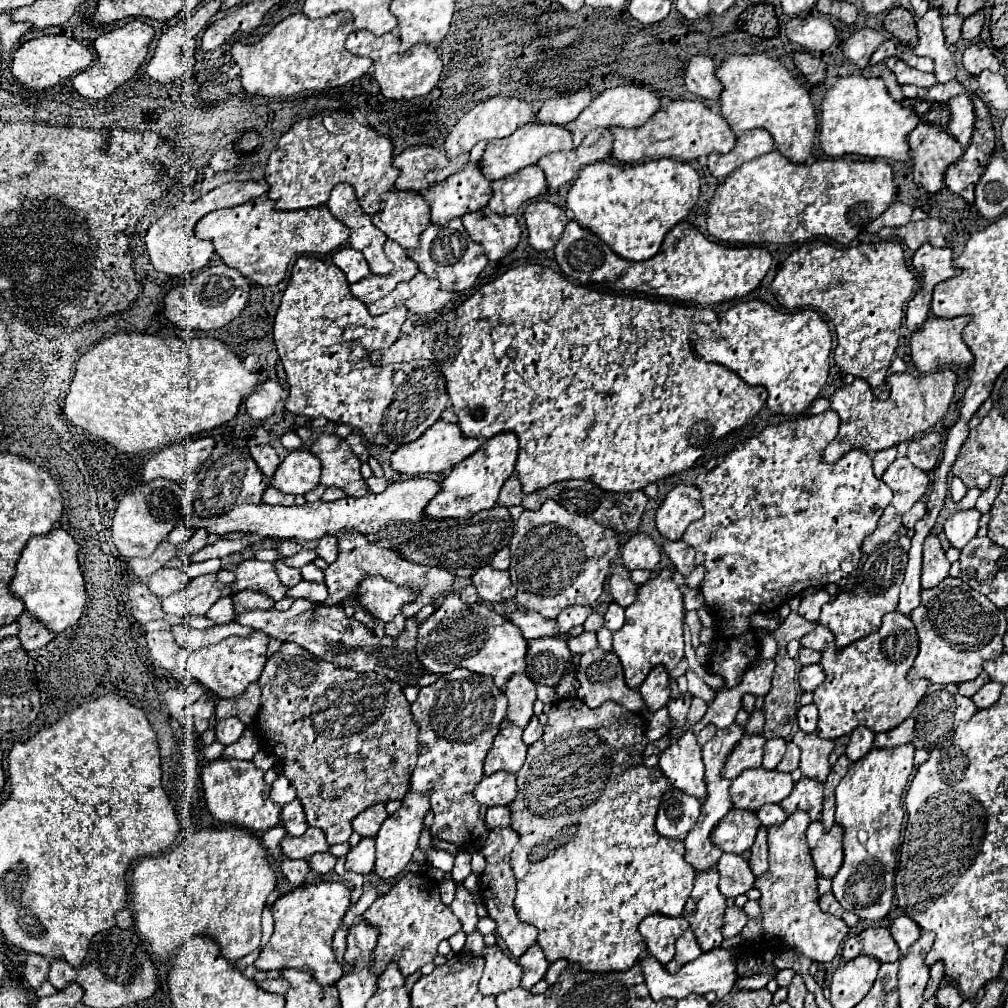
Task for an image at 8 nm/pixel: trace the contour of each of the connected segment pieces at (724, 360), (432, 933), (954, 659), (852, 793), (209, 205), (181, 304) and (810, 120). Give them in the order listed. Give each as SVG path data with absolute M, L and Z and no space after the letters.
M754 299L728 309L718 325L718 317L712 309L696 309L698 321L688 339L690 349L694 349L700 359L730 367L748 385L766 387L768 409L772 413L800 415L812 405L826 383L832 351L830 327L816 311L804 309L796 313L780 313L768 303Z
M406 873L388 893L374 901L366 909L364 921L380 931L374 961L376 975L380 975L390 961L400 965L402 975L418 971L422 965L434 961L436 947L442 939L448 939L462 929L462 923L452 909L440 901L438 883L428 883L426 877L416 873Z
M948 577L944 579L936 589L926 589L922 591L922 603L910 613L910 619L918 631L918 641L920 641L920 651L918 657L908 673L908 679L928 679L930 683L940 683L940 685L960 685L966 681L972 681L978 677L982 671L982 663L988 659L996 659L1002 649L1002 637L1006 633L1006 617L1004 611L998 609L988 597L972 591L962 579Z
M900 745L894 749L872 749L866 757L862 757L860 761L852 763L846 777L840 781L840 785L836 787L836 823L844 829L844 863L840 867L840 871L836 873L836 877L832 879L832 893L838 899L838 903L848 909L854 911L856 915L862 915L862 919L868 921L880 921L890 913L892 907L892 899L894 899L894 871L896 871L896 855L898 855L898 847L900 847L900 833L902 833L902 821L904 821L904 803L902 797L906 793L906 785L908 785L908 777L914 769L914 745Z
M234 181L234 183L226 183L226 185L216 187L214 191L202 195L200 199L196 199L192 203L182 201L178 207L172 207L172 211L166 211L156 223L150 225L148 235L146 235L146 251L148 251L152 267L156 271L162 271L162 273L166 273L166 275L171 277L178 277L204 269L208 265L212 253L214 253L214 247L208 241L198 239L194 235L196 223L204 215L208 215L210 211L242 205L242 203L246 203L250 199L262 197L266 191L268 191L268 183L266 181L246 181L246 183Z
M212 265L192 277L188 283L178 285L164 297L164 317L180 329L182 339L192 338L196 331L210 331L228 325L236 319L248 303L250 285L236 269L228 265Z
M766 53L758 55L732 55L722 61L716 71L716 77L724 85L720 97L720 113L732 129L738 133L748 129L766 129L776 149L788 157L792 163L806 163L812 153L814 135L816 135L816 109L812 105L810 93L802 87L798 79L776 59L770 59Z

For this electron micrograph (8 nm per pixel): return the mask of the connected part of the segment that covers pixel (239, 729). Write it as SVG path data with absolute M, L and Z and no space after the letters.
M230 717L224 721L216 723L216 739L224 745L232 745L240 739L240 735L244 733L244 723L238 717Z

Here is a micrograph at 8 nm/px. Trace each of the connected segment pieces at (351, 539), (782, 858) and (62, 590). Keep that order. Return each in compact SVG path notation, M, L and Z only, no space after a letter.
M348 533L348 535L338 535L340 541L340 553L338 559L328 565L326 573L326 587L328 587L328 599L324 601L324 605L340 605L342 599L350 593L356 593L356 587L360 585L360 579L364 579L364 575L384 575L386 579L392 579L394 583L400 585L408 585L412 589L418 591L418 599L416 603L410 603L408 607L404 607L402 615L412 617L414 613L418 613L422 609L422 605L432 603L434 599L438 599L440 595L448 595L454 577L438 567L428 567L428 565L418 565L418 563L410 563L406 559L400 559L400 555L394 549L379 548L372 545L365 535L361 533Z
M796 811L782 825L768 829L770 867L754 883L754 887L762 893L762 919L750 919L742 931L742 937L744 941L764 941L768 935L772 935L778 945L792 945L812 961L828 963L836 957L838 947L850 929L842 919L822 913L818 907L818 877L806 843L808 825L810 817L804 811Z
M54 527L48 535L32 537L22 551L16 577L10 585L12 593L24 601L26 609L54 633L62 633L76 625L88 601L86 581L78 563L78 549L74 537L62 527Z

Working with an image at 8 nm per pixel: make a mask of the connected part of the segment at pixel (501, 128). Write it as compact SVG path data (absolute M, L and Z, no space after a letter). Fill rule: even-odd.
M492 97L486 99L482 103L478 103L476 107L472 107L448 133L446 143L444 143L444 151L446 157L458 157L466 151L470 151L478 141L482 139L504 139L508 135L512 135L518 127L522 127L524 123L532 121L534 113L532 113L532 105L520 99L512 99L512 97Z

